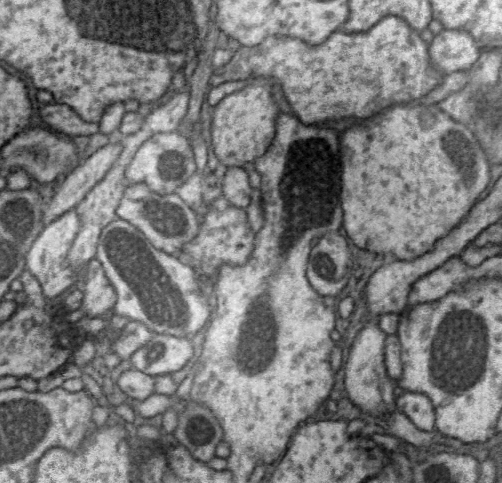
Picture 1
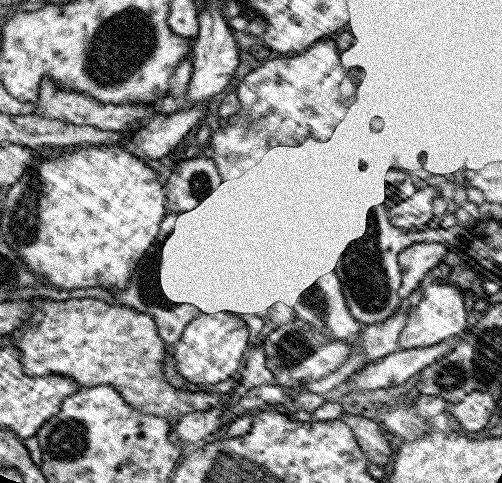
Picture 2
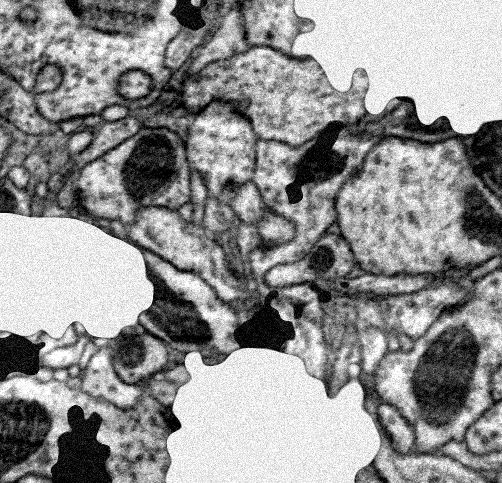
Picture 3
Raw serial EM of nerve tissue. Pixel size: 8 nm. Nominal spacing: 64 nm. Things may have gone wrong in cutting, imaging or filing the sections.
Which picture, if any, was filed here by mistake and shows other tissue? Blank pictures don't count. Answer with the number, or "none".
none

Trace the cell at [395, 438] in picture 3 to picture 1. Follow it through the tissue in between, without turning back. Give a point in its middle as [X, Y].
[417, 407]

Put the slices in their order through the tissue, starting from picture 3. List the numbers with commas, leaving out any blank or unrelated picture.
3, 2, 1

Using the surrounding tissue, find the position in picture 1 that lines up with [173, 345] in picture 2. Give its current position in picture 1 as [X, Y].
[274, 114]

